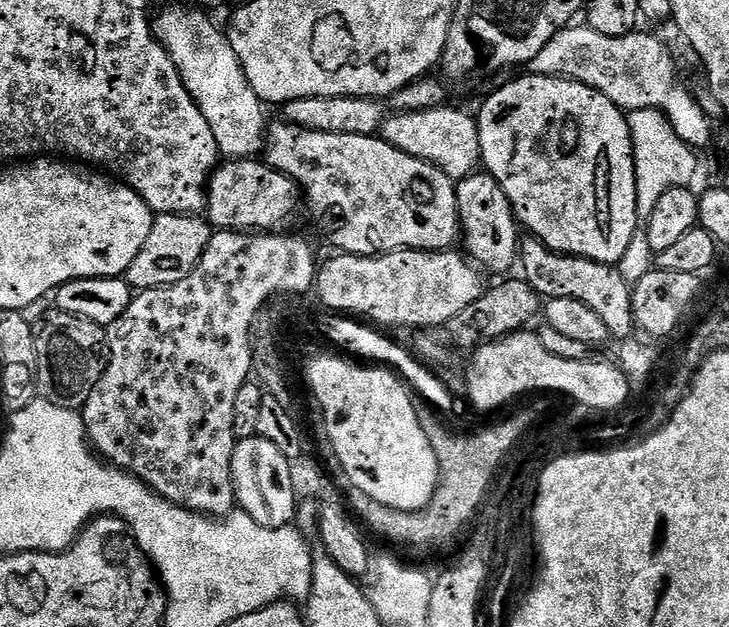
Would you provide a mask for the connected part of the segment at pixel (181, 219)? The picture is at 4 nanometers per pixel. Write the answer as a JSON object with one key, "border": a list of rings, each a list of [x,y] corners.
{"border":[[[166,212],[157,215],[152,222],[150,238],[146,238],[146,246],[142,246],[142,250],[128,267],[126,273],[128,283],[133,289],[143,290],[161,288],[186,278],[195,270],[196,263],[202,258],[213,231],[212,225],[200,214]]]}

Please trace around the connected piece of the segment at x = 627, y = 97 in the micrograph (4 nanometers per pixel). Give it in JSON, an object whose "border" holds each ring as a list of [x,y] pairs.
{"border":[[[569,26],[554,34],[526,65],[527,71],[534,76],[564,76],[582,82],[606,94],[625,113],[658,108],[667,116],[678,138],[693,150],[701,150],[711,142],[713,121],[703,113],[691,87],[680,81],[676,60],[658,37],[643,30],[625,36],[607,36],[587,26],[576,27]]]}

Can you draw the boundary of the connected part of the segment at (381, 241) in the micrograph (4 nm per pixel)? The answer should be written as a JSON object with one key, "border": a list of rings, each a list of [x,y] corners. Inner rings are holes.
{"border":[[[283,118],[267,125],[264,133],[264,146],[262,149],[263,163],[269,164],[275,172],[286,174],[293,182],[300,185],[306,204],[312,207],[312,216],[324,227],[328,240],[333,244],[335,251],[349,256],[381,256],[383,252],[403,252],[405,248],[415,248],[417,252],[439,252],[453,247],[452,244],[461,239],[460,215],[458,214],[458,198],[456,197],[456,184],[438,166],[426,162],[422,158],[414,158],[386,142],[383,135],[373,134],[346,134],[345,132],[323,132],[310,130],[293,124]]]}

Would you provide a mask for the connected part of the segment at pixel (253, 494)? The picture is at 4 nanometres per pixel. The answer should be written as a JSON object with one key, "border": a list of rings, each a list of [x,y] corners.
{"border":[[[257,434],[245,440],[237,439],[232,459],[232,477],[239,511],[250,514],[250,518],[254,518],[254,522],[267,528],[286,528],[297,519],[298,499],[291,485],[289,457],[284,456],[282,450],[278,450],[278,446],[274,446],[274,442],[270,442],[265,436]]]}

